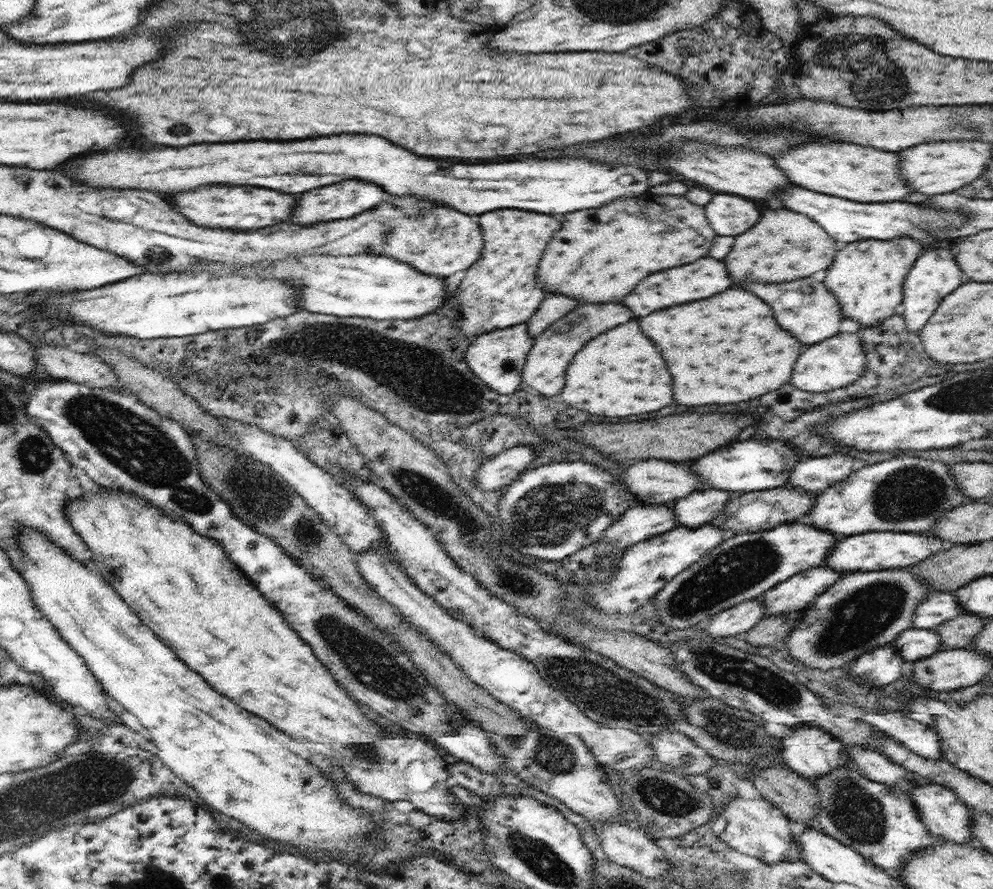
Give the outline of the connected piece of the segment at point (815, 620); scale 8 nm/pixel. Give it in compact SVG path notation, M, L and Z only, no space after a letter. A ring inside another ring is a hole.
M906 568L842 573L838 582L834 582L796 615L796 630L792 630L790 637L785 640L785 646L792 658L806 666L822 671L839 671L861 654L896 641L903 630L912 627L915 608L927 596L927 586L915 572Z

